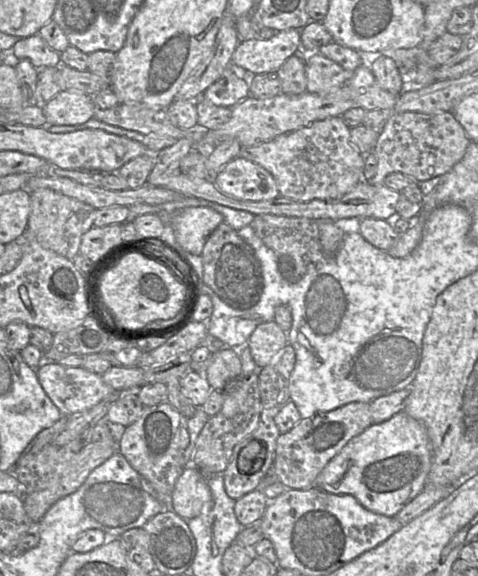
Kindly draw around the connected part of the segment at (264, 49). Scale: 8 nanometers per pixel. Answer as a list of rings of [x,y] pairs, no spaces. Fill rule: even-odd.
[[[283,30],[269,40],[255,38],[239,42],[231,66],[248,75],[275,73],[288,58],[300,51],[300,30]]]

